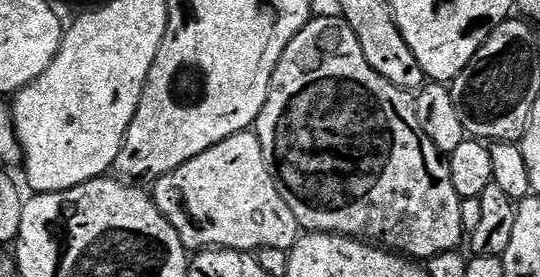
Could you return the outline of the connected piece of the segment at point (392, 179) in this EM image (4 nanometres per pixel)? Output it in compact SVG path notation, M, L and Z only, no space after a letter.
M313 17L311 22L307 22L296 33L294 40L290 40L290 44L284 49L274 68L272 83L268 89L268 99L262 112L256 117L254 133L256 139L262 144L262 152L272 167L272 173L276 175L276 187L280 190L282 200L286 200L286 204L290 204L290 212L294 212L298 224L305 231L318 234L338 234L363 240L389 252L395 252L409 260L433 258L447 250L457 249L463 238L465 241L464 210L460 207L463 206L462 199L458 196L452 183L449 163L436 149L435 144L424 135L422 124L418 124L413 95L409 91L400 89L399 86L390 84L368 63L362 52L362 44L358 40L358 36L343 17Z

